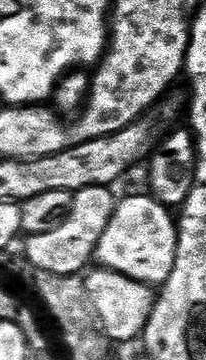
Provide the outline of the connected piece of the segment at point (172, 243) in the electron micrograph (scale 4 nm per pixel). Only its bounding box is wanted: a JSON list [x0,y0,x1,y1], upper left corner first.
[95,195,177,287]

